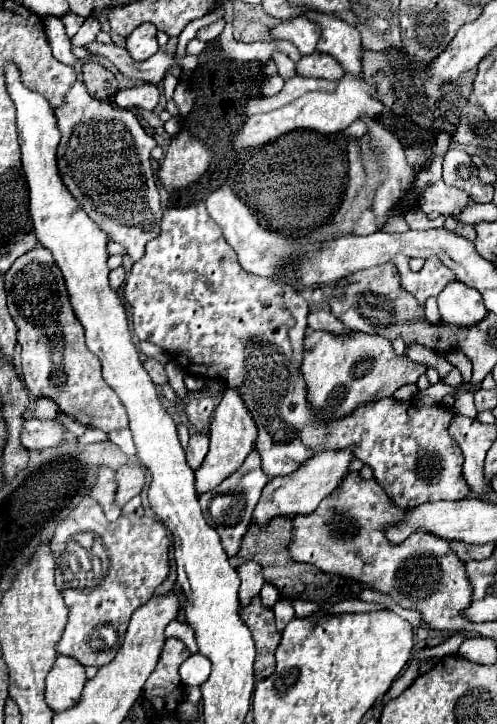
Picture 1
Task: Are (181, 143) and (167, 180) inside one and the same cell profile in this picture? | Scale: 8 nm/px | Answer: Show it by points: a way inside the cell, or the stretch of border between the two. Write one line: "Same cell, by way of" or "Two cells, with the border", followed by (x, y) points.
Same cell, by way of (175, 162)

